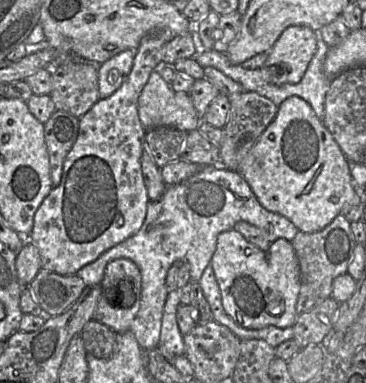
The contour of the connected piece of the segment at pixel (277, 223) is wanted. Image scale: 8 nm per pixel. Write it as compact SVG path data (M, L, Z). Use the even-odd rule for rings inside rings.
M205 166L183 182L167 186L160 200L149 201L140 230L81 268L76 275L87 287L98 286L108 263L119 258L133 261L141 272L142 295L140 309L129 331L134 334L144 351L157 349L169 293L166 286L168 270L177 261L187 262L190 265L190 281L199 282L216 250L218 235L232 230L239 221L245 221L264 231L270 243L279 238L292 241L299 231L285 216L265 209L237 171L222 166Z

